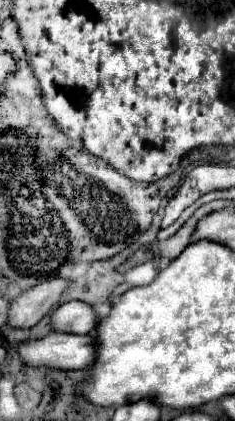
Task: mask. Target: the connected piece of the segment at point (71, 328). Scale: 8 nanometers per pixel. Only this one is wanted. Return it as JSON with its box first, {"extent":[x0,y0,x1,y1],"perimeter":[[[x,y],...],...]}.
{"extent":[51,301,99,335],"perimeter":[[[83,301],[63,303],[51,315],[51,327],[55,331],[63,331],[63,333],[89,335],[97,329],[97,323],[99,323],[99,319],[95,315],[93,305],[83,303]]]}

